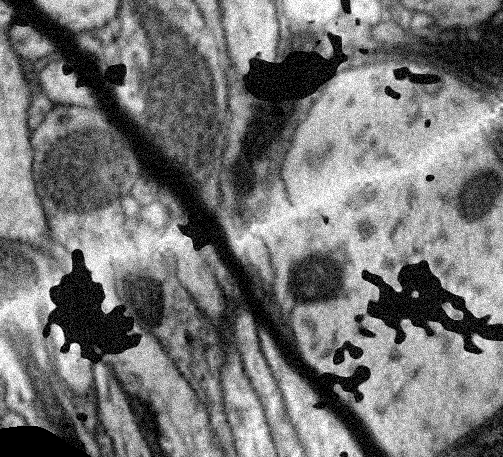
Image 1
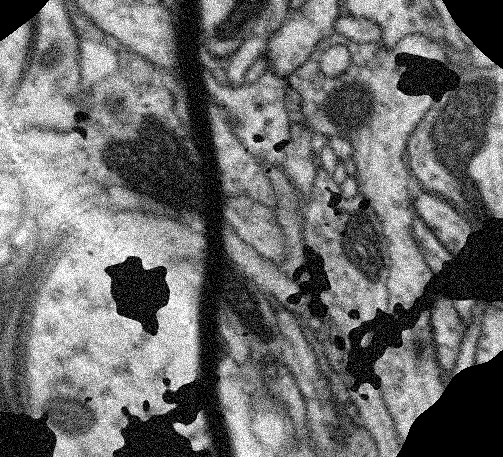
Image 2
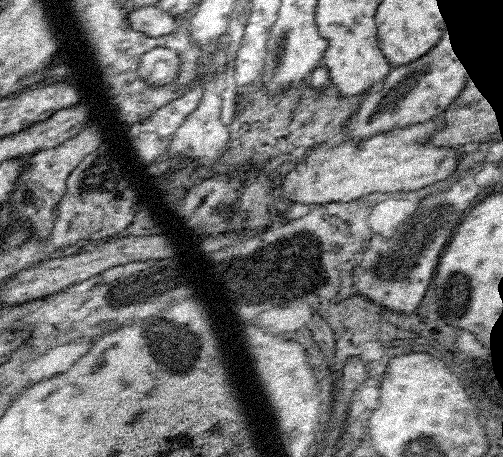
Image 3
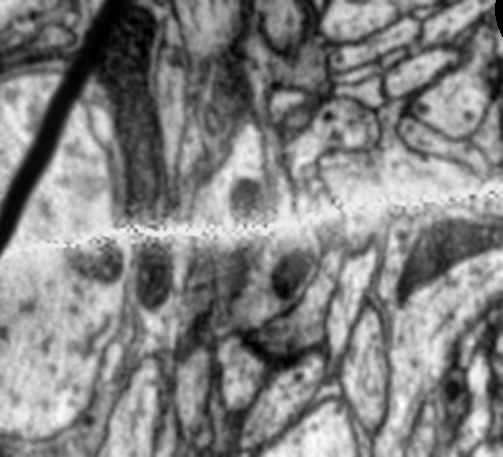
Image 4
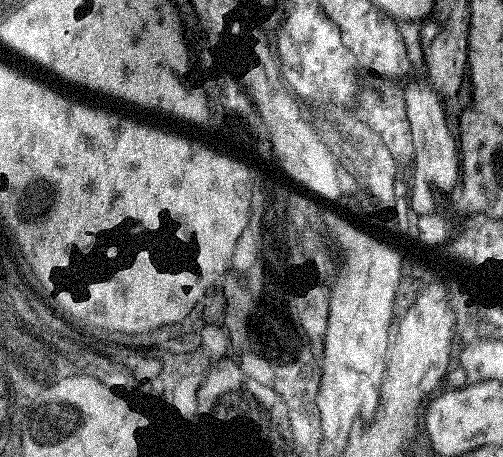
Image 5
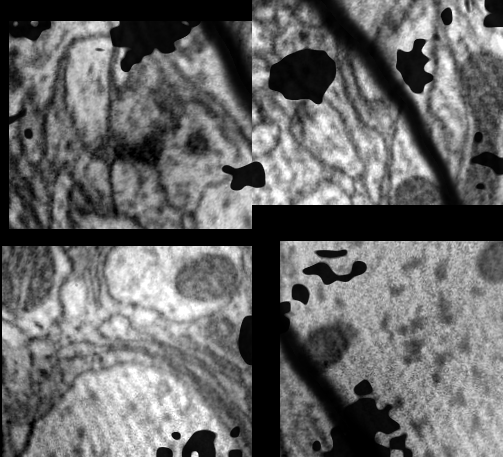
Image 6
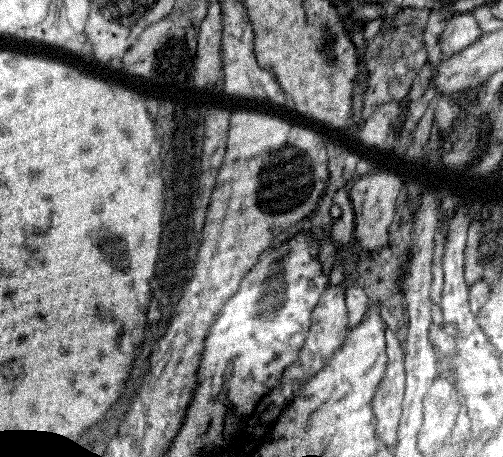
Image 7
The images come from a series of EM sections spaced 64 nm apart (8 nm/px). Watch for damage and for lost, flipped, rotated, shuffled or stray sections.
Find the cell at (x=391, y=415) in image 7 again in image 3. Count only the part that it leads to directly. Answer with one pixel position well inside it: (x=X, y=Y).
(x=5, y=116)

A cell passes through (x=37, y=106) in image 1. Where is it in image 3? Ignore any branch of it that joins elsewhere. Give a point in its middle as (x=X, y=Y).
(x=147, y=19)

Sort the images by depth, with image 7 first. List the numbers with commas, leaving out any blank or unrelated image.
7, 6, 5, 4, 3, 2, 1

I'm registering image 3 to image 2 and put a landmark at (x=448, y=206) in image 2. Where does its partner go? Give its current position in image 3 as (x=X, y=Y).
(x=59, y=85)

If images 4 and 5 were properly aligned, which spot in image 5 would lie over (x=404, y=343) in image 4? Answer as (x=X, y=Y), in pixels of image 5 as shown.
(x=484, y=65)

